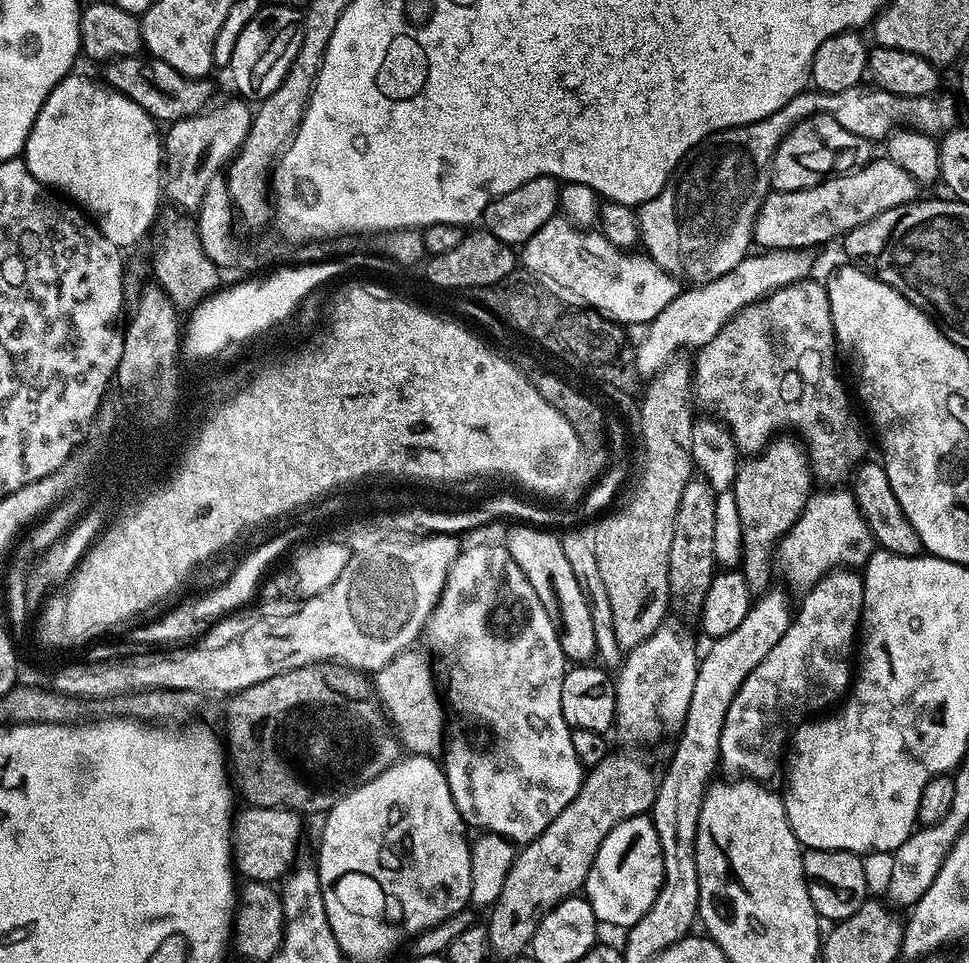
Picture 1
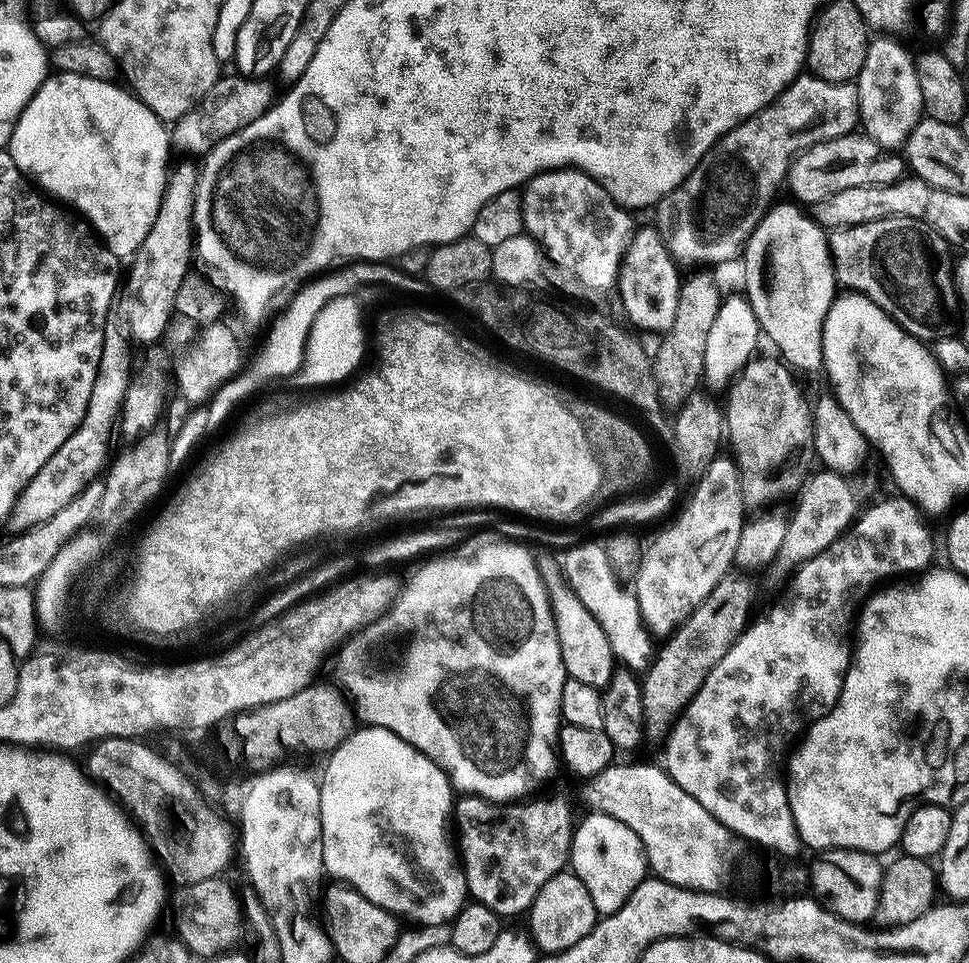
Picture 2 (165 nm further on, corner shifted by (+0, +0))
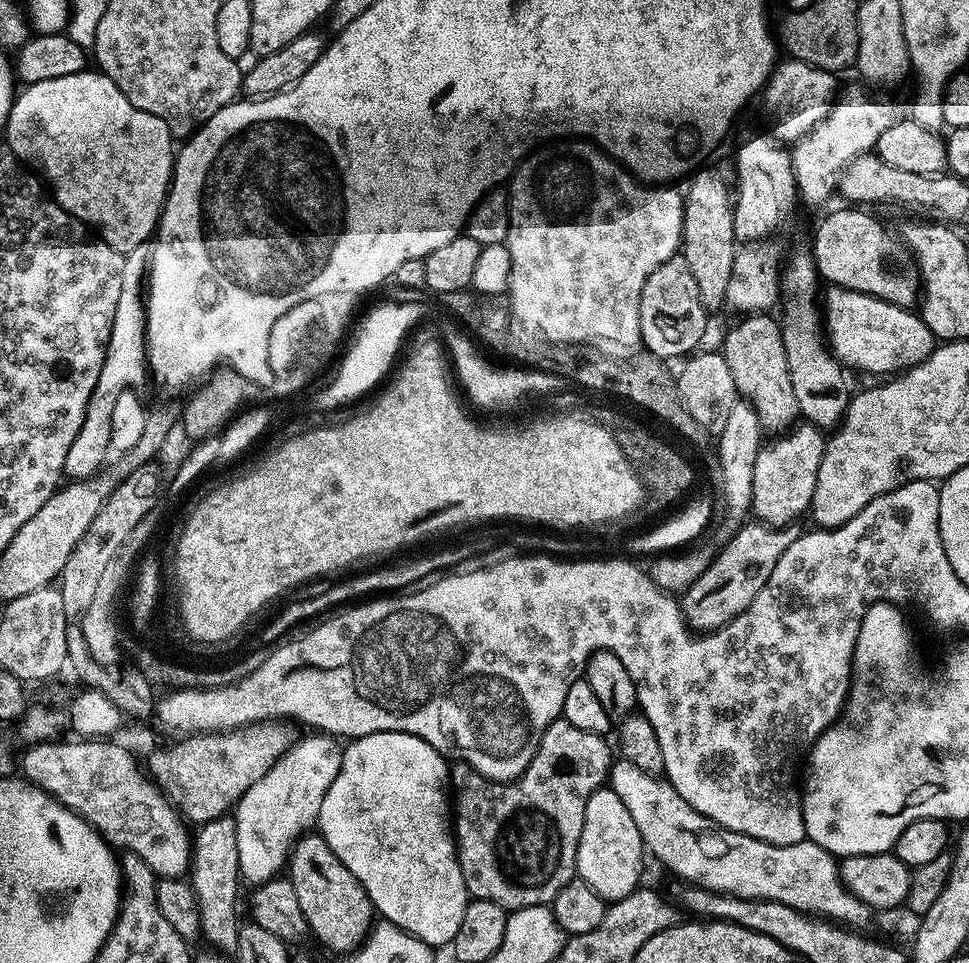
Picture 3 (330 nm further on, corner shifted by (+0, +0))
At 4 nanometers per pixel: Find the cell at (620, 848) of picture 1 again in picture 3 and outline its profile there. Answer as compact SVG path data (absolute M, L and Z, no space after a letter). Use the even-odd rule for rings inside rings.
M610 786L599 788L597 792L590 794L590 798L586 802L584 825L576 855L576 871L579 879L588 883L605 902L621 900L635 892L641 883L640 871L644 868L644 856L646 857L644 840L640 836L640 831L630 810L626 810L626 802L622 802L622 798L618 798L618 794Z

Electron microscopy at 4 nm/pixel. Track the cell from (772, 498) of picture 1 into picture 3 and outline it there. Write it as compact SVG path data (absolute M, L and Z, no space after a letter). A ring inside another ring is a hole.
M748 314L740 320L724 336L722 355L726 366L730 366L730 374L734 378L737 393L754 409L761 427L765 431L780 434L791 429L799 419L798 398L794 398L794 386L790 382L790 366L786 362L786 346L781 325L772 321L768 314Z

